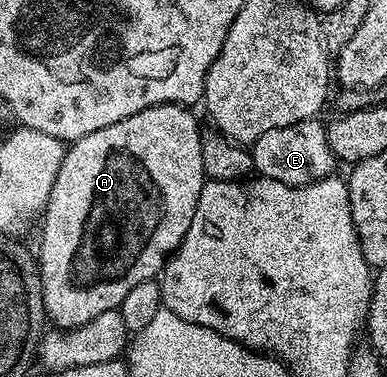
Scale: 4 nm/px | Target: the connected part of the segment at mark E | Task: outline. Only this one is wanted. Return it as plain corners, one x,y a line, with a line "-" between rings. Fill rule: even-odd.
309,118
300,124
288,124
288,128
272,128
252,143
254,170
261,177
276,180
289,186
307,186
335,173
336,159
328,144
326,126

